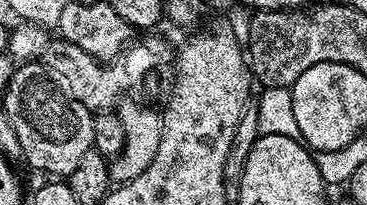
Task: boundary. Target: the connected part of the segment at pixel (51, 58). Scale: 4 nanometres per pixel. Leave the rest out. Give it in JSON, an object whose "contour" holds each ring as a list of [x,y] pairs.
{"contour":[[[147,33],[140,43],[132,42],[122,52],[121,57],[110,61],[95,59],[81,45],[73,45],[67,39],[55,37],[47,44],[47,50],[43,52],[41,59],[56,75],[59,76],[61,87],[69,97],[81,101],[92,113],[110,111],[124,98],[126,91],[139,87],[154,71],[163,71],[172,66],[173,47],[166,43],[159,33]]]}

